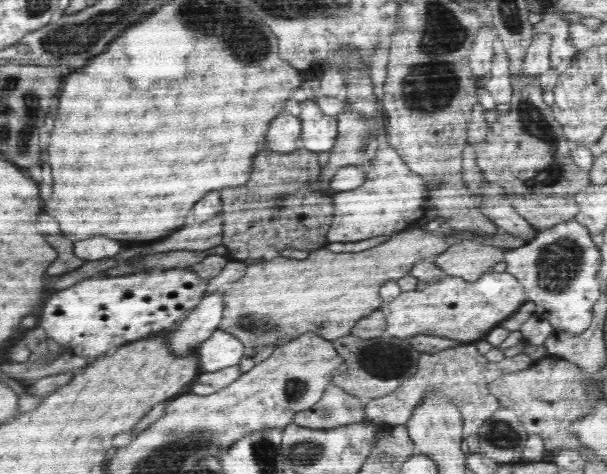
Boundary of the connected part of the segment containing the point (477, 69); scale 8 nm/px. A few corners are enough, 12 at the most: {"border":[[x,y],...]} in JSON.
{"border":[[483,25],[467,55],[473,77],[491,71],[496,30]]}

